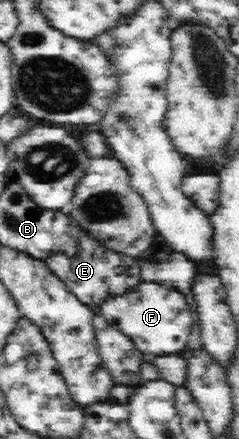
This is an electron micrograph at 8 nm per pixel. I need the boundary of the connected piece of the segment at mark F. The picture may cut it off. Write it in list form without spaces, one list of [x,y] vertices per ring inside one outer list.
[[[140,280],[134,290],[106,293],[94,306],[95,313],[105,318],[110,324],[116,325],[120,331],[128,335],[138,350],[152,356],[164,356],[183,352],[191,333],[197,333],[197,323],[194,302],[188,301],[180,289],[168,283]]]

